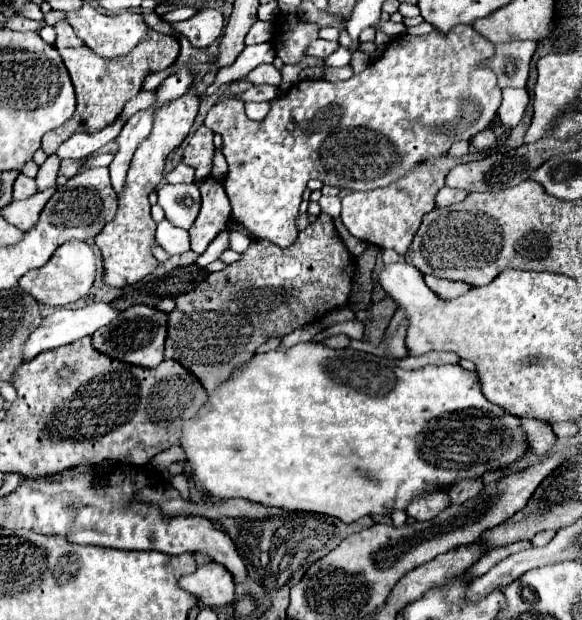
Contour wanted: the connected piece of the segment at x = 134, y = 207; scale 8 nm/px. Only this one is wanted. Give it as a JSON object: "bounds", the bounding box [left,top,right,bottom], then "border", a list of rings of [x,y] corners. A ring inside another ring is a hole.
{"bounds":[96,88,200,288],"border":[[[188,88],[186,94],[162,104],[156,108],[156,90],[140,90],[132,100],[126,102],[120,118],[124,122],[128,122],[130,116],[134,116],[140,110],[152,110],[152,132],[138,144],[128,176],[126,176],[126,186],[124,192],[118,196],[120,204],[118,204],[118,214],[112,222],[106,224],[106,228],[96,236],[96,246],[102,252],[104,258],[104,282],[114,286],[114,288],[124,288],[128,284],[136,284],[140,282],[144,276],[148,276],[156,266],[158,260],[152,256],[150,248],[156,244],[155,231],[156,222],[150,216],[150,204],[148,204],[148,194],[156,188],[156,184],[162,180],[162,172],[164,172],[164,162],[168,158],[168,154],[178,148],[184,138],[188,136],[194,118],[198,114],[198,106],[200,100],[198,96],[192,92],[192,88]]]}

